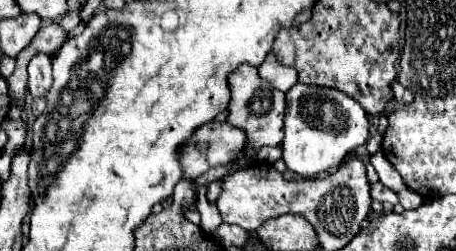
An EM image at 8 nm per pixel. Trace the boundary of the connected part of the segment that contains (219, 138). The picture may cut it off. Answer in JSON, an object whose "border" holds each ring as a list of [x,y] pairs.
{"border":[[[212,121],[202,125],[180,153],[184,179],[196,179],[210,167],[226,165],[238,159],[244,153],[246,143],[246,133],[240,127],[228,125],[226,121]]]}

